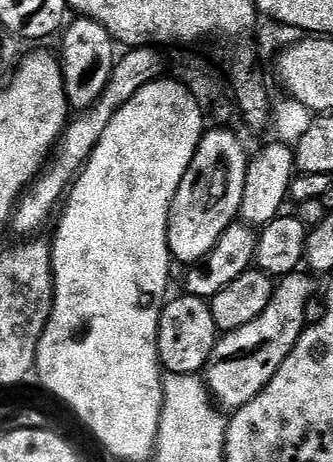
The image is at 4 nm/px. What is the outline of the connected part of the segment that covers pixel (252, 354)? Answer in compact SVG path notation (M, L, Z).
M302 274L281 276L277 280L272 301L268 301L268 309L264 309L260 317L248 321L248 325L240 325L240 329L225 332L212 349L212 357L206 362L204 378L219 408L233 413L248 405L248 401L259 395L268 381L272 381L276 369L284 365L284 357L292 353L296 341L307 328L305 306L316 291L313 281L309 279L311 276Z

